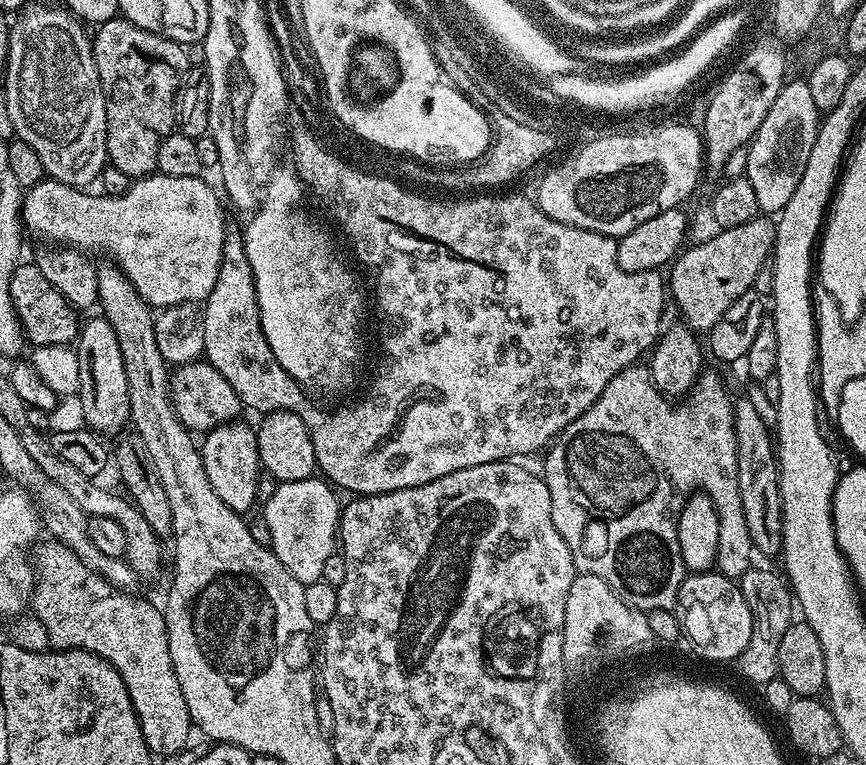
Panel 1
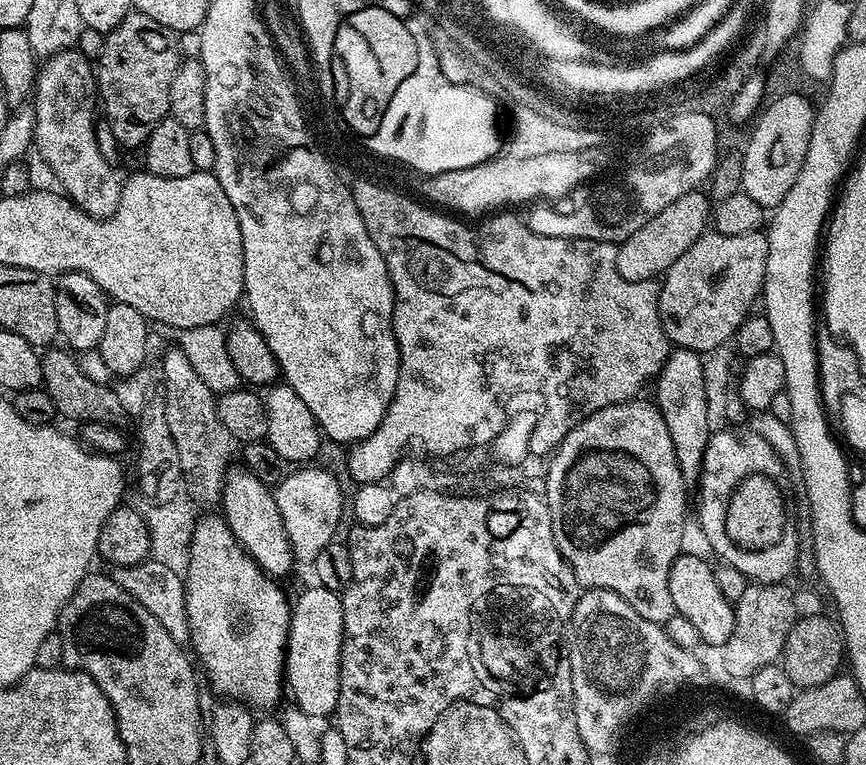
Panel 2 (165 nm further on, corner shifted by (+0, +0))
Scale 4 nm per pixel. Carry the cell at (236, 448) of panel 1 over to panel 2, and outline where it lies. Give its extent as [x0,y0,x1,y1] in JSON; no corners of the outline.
[219,466,294,578]

